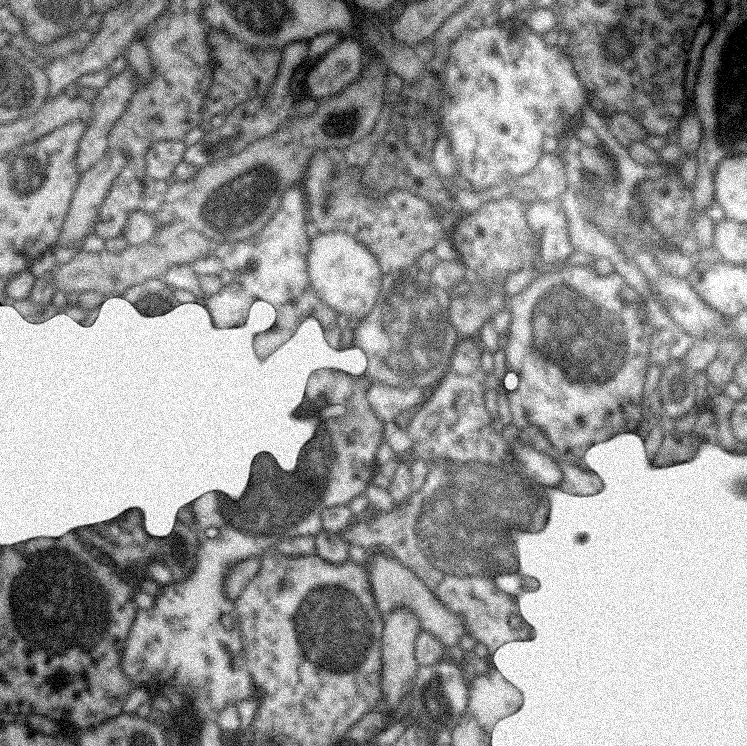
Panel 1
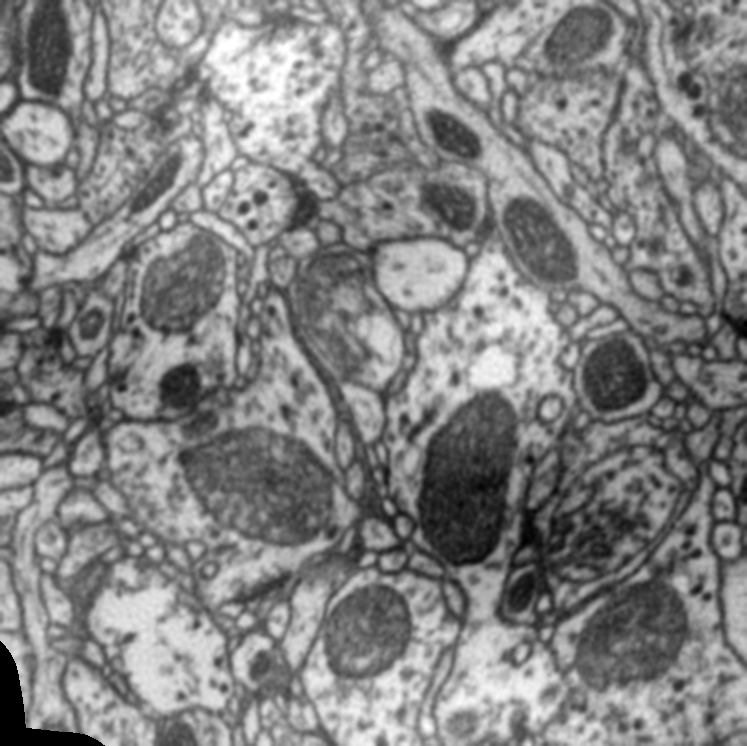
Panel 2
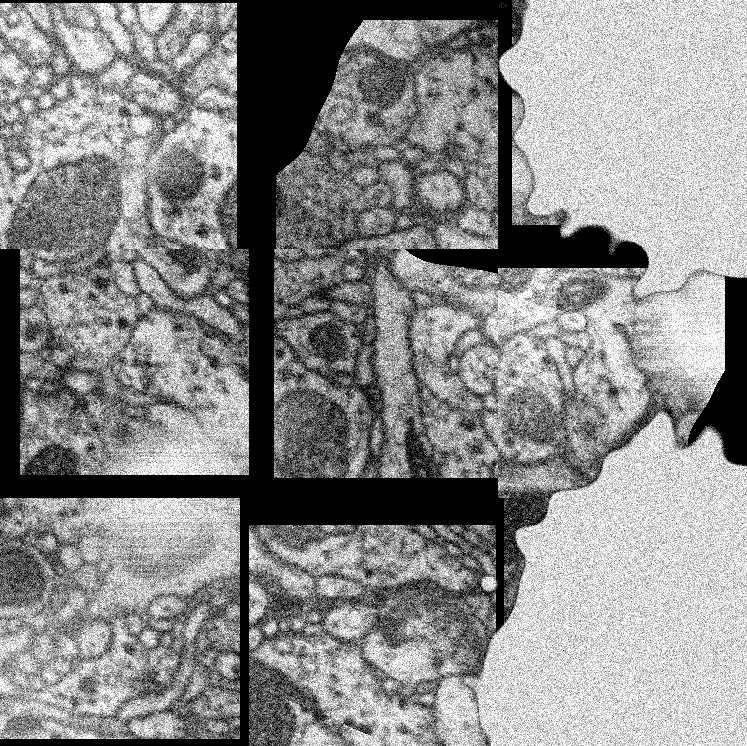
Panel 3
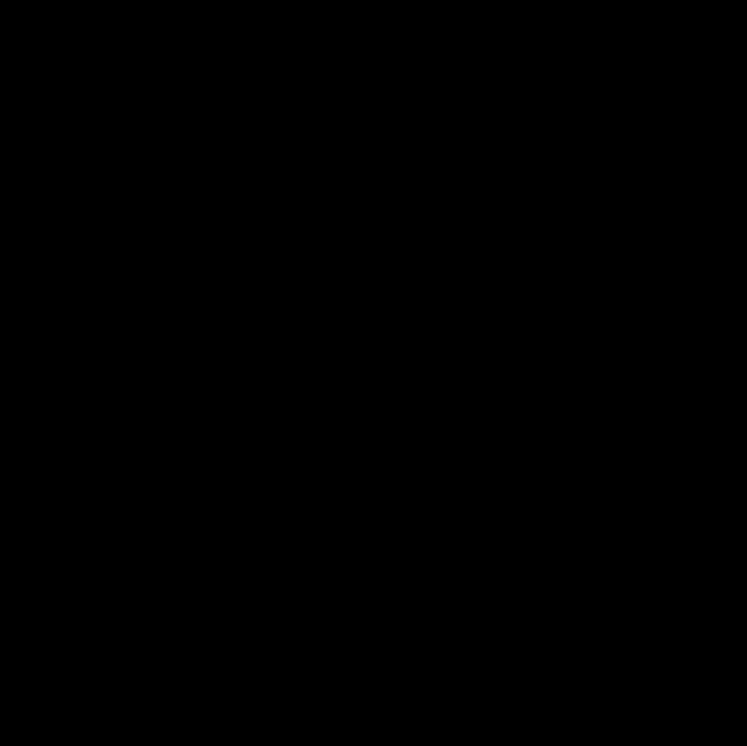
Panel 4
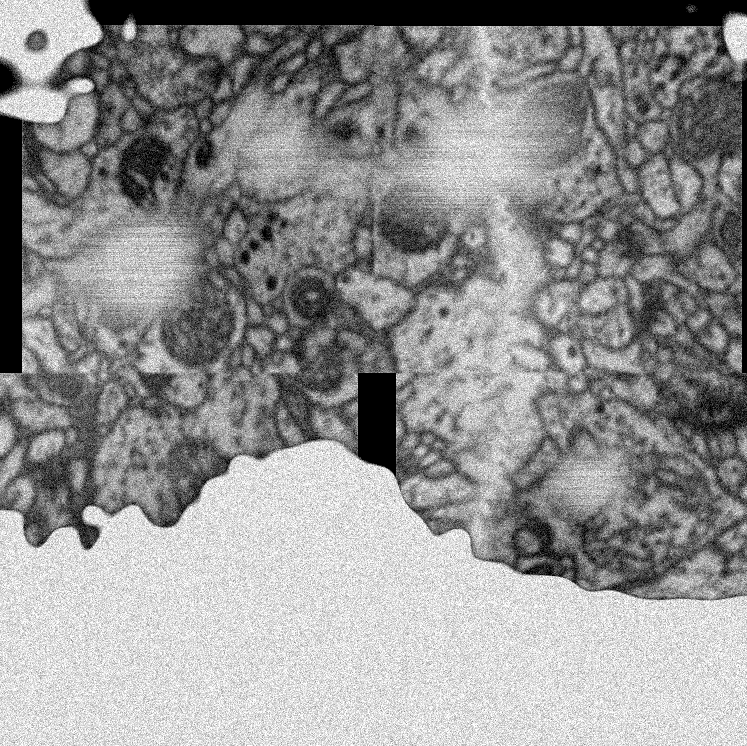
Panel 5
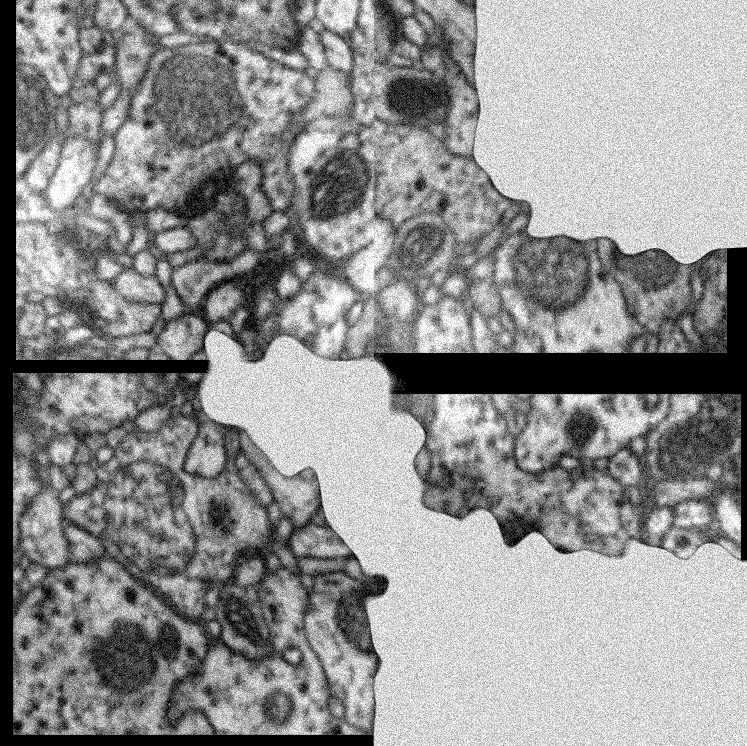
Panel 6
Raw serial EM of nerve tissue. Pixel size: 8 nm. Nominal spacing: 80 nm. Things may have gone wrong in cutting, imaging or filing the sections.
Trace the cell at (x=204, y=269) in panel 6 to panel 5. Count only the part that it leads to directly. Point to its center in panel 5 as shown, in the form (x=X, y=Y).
(x=553, y=302)

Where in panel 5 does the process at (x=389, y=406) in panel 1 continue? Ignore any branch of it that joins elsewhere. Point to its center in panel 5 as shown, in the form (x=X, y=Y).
(x=327, y=425)

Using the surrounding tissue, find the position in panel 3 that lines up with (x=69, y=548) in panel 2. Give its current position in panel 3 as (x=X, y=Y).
(x=61, y=30)

